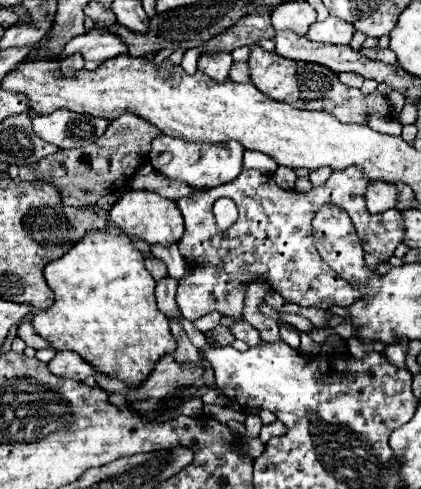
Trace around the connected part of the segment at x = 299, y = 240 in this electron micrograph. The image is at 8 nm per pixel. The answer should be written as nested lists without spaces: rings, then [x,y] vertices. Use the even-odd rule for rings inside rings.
[[[244,168],[232,182],[216,188],[194,190],[192,194],[178,198],[176,204],[186,224],[186,232],[178,242],[178,248],[190,264],[190,274],[180,282],[176,296],[182,316],[186,320],[198,320],[204,314],[218,310],[226,316],[242,318],[246,286],[256,278],[266,280],[276,292],[282,294],[284,300],[300,306],[330,308],[352,304],[358,298],[358,292],[354,292],[352,286],[334,274],[332,268],[320,258],[312,242],[312,220],[318,208],[326,204],[346,210],[362,242],[366,264],[376,270],[376,264],[380,260],[388,260],[396,246],[404,240],[404,224],[402,212],[396,212],[396,208],[386,212],[384,226],[380,226],[380,214],[368,214],[364,202],[368,182],[370,180],[362,176],[360,168],[346,168],[332,172],[324,186],[313,187],[309,192],[296,192],[280,188],[270,174]],[[222,196],[234,200],[240,212],[238,220],[224,233],[216,228],[212,214],[214,202]]]

